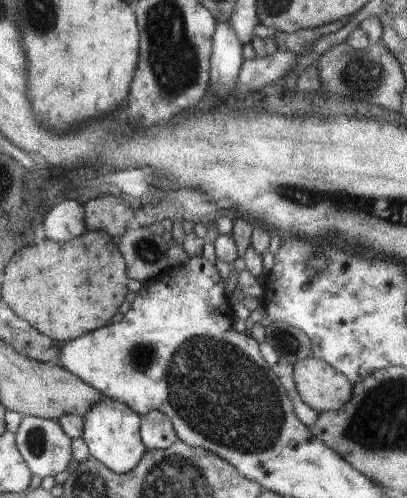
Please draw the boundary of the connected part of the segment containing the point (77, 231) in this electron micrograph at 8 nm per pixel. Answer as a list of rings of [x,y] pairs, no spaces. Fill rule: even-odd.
[[[64,199],[46,216],[44,220],[46,237],[58,242],[70,242],[83,235],[85,227],[85,207],[73,199]]]

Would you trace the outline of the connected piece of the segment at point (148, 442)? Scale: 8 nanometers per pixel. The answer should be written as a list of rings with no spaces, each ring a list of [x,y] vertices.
[[[151,411],[143,416],[142,435],[144,446],[149,449],[168,448],[177,439],[170,419],[160,411]]]

